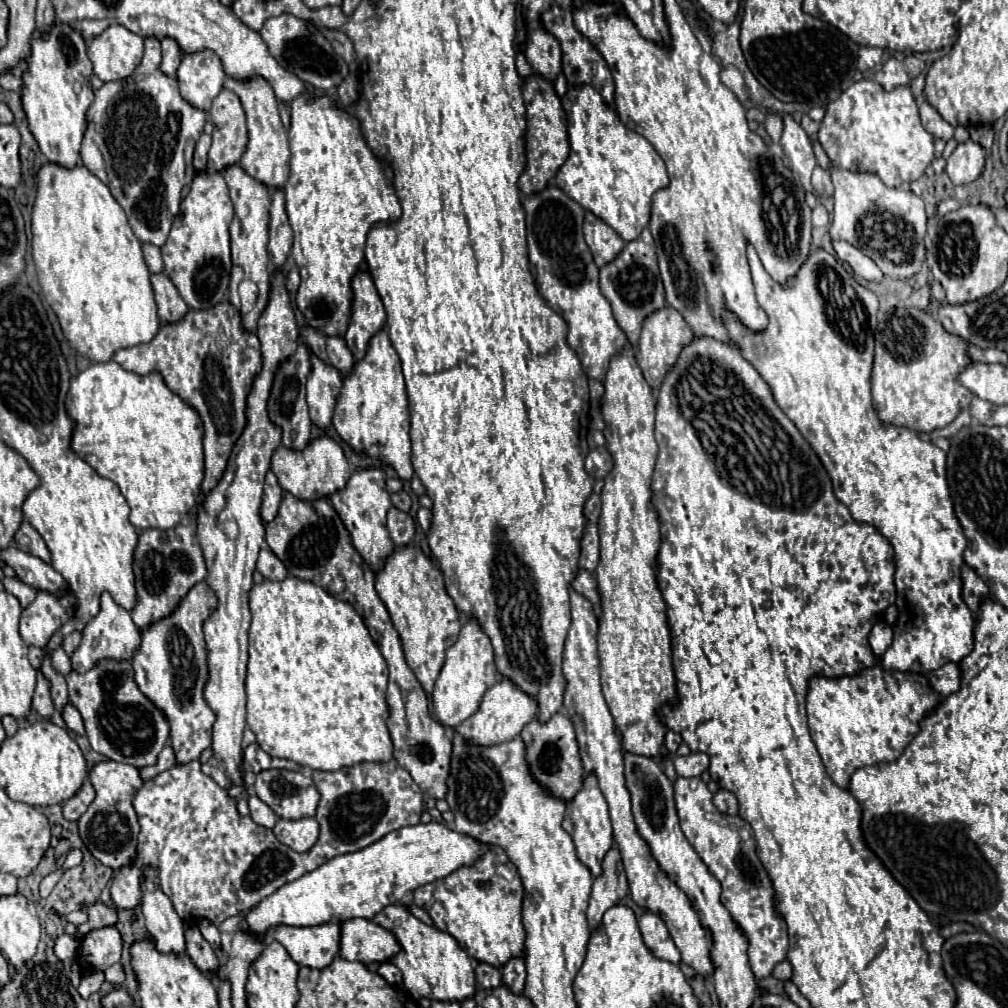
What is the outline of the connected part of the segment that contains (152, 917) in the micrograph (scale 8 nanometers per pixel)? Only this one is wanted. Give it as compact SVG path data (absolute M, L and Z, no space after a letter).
M153 868L145 870L145 878L141 882L143 888L143 916L147 922L147 930L155 942L155 948L161 954L185 954L185 924L177 916L171 900L159 890L157 872Z

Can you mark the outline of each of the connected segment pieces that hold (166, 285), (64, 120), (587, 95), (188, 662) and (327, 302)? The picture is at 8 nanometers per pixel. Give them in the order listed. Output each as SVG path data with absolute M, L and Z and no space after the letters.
M153 274L151 284L155 290L159 320L161 322L179 322L179 318L183 318L183 314L187 314L189 306L183 302L183 298L179 296L173 282L165 274Z
M55 22L49 40L41 40L37 32L33 34L29 68L23 74L21 102L29 130L49 162L59 162L59 166L79 164L79 150L87 130L87 110L93 102L93 88L89 84L91 74L93 66L87 58L85 40L69 26Z
M579 86L561 100L569 120L571 154L559 168L555 182L585 210L607 222L625 242L633 242L647 228L653 194L669 186L669 174L655 148L641 134L625 128L615 110L599 102L597 96L599 92L591 86Z
M207 582L195 584L181 600L179 608L141 632L141 648L133 658L135 682L139 690L165 714L171 726L171 746L179 764L193 762L211 746L211 726L215 712L207 706L203 690L207 686L207 644L203 642L203 622L215 610L215 594Z
M313 92L301 94L291 102L291 176L285 186L287 216L293 228L293 258L301 272L301 286L295 296L295 304L303 316L303 322L323 336L339 336L347 332L351 318L353 288L351 282L365 262L365 240L371 226L379 222L397 222L401 218L401 206L393 192L391 170L369 150L361 138L357 120L345 110L333 108L329 96L317 96Z

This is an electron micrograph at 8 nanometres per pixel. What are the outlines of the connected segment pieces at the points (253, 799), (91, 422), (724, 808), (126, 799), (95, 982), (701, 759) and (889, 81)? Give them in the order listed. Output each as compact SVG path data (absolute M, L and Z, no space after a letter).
M255 794L249 796L249 810L251 810L251 818L253 818L257 824L261 824L261 826L265 826L265 828L273 828L273 826L275 826L275 822L277 822L275 812L273 812L265 802L261 802Z
M113 360L91 364L71 380L65 408L69 418L75 422L69 444L71 450L99 476L109 478L119 486L131 508L129 520L135 528L175 528L181 518L195 508L199 486L203 482L203 426L197 412L173 394L157 372L137 376L123 370Z
M719 790L715 794L715 798L713 798L713 804L723 814L729 814L729 816L735 816L737 814L737 798L735 798L735 794L731 794L727 790Z
M99 762L91 772L89 780L97 792L95 800L87 808L87 812L79 818L79 836L87 850L105 866L119 870L121 866L133 862L135 848L137 848L137 834L139 834L139 822L137 814L133 810L133 796L137 794L139 786L143 786L143 780L139 776L139 770L129 764L121 762Z
M94 970L88 974L81 977L78 987L78 992L83 998L88 998L93 993L98 992L105 981L104 972L101 970Z
M691 752L689 756L677 756L673 764L679 776L693 778L693 776L701 776L709 768L709 756L703 752Z
M889 58L883 64L882 70L877 73L877 79L885 90L893 90L897 86L909 86L909 82L911 82L905 72L905 66L895 58Z

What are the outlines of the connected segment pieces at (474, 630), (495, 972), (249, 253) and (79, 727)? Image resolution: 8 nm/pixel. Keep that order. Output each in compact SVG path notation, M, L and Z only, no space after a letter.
M467 620L461 628L459 640L447 650L447 660L435 682L435 690L431 694L433 718L437 722L441 722L443 726L457 728L463 720L467 720L471 714L475 714L475 710L479 710L479 702L483 700L483 694L495 682L499 682L499 674L493 664L491 642L475 620Z
M483 962L477 964L475 976L477 976L479 988L483 988L483 990L493 990L493 988L501 986L501 970L493 968L489 964L483 964Z
M229 166L227 170L223 170L225 182L229 186L231 192L231 202L235 206L235 218L229 226L231 232L231 254L233 254L233 270L231 270L231 284L229 284L229 302L239 310L239 294L237 294L237 286L241 280L253 280L259 286L259 298L255 308L241 316L243 328L247 332L255 332L257 330L257 320L263 314L267 302L269 302L269 292L271 292L271 270L269 270L269 254L267 254L267 240L269 240L269 206L271 206L271 198L269 198L269 190L253 180L249 174L245 174L241 170L241 166Z
M67 704L67 706L65 706L65 710L63 710L63 718L65 718L65 722L67 722L67 728L69 728L69 730L73 730L73 732L75 732L75 734L79 734L79 736L85 736L83 720L81 720L79 712L77 712L71 704Z

